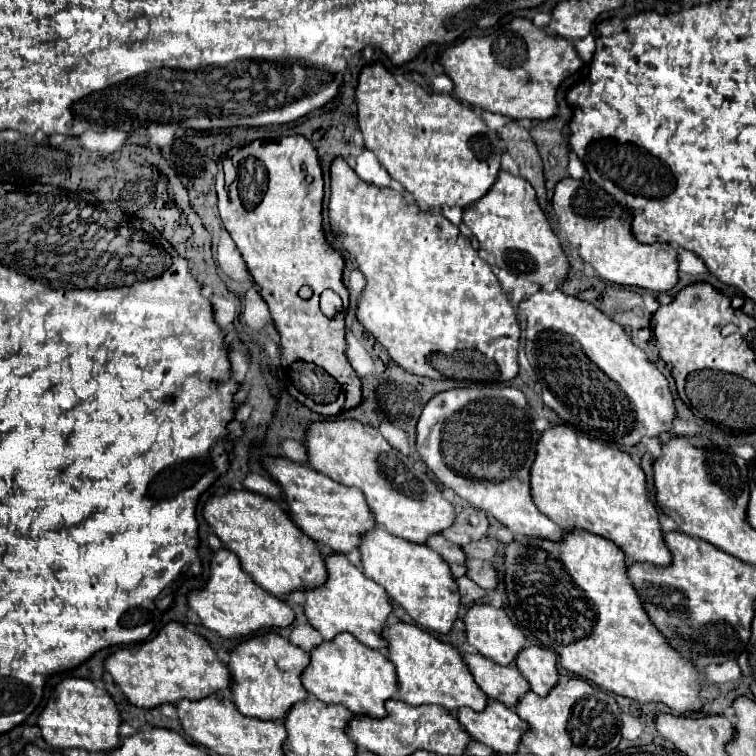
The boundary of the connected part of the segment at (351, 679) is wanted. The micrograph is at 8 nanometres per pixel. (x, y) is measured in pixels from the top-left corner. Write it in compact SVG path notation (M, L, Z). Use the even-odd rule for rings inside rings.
M340 634L312 652L312 664L302 674L304 688L324 704L342 704L354 714L386 718L384 704L398 696L398 678L392 662L382 652L360 644L352 634Z

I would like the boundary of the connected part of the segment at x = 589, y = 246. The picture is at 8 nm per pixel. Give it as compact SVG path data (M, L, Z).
M566 178L556 186L552 208L560 216L560 226L566 230L568 242L580 250L584 262L588 262L600 278L636 286L650 292L668 292L678 282L678 258L672 244L642 244L630 230L632 216L600 186L590 180Z

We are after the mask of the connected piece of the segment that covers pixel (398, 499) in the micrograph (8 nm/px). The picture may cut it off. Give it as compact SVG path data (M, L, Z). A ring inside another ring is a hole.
M356 420L316 422L306 432L310 468L330 476L344 486L356 486L364 492L372 508L376 526L414 544L426 544L434 534L452 526L454 506L442 496L440 486L430 480L416 454L404 456L392 448L378 428Z

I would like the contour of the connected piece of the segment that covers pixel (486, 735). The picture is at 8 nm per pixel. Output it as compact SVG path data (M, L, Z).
M496 700L488 702L484 712L460 708L458 720L474 740L500 754L516 754L522 734L528 732L528 724L512 708Z

